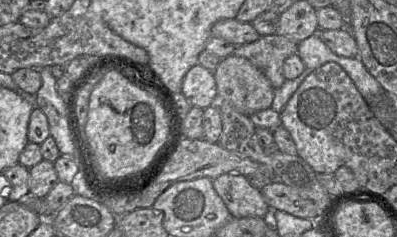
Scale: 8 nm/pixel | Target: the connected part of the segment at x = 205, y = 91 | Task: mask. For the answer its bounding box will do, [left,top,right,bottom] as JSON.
[181,63,218,109]

